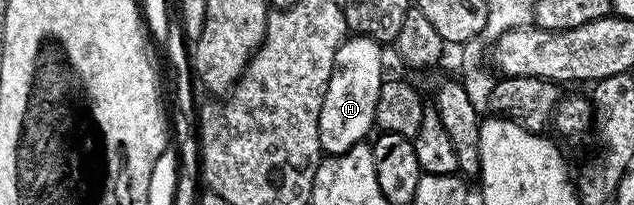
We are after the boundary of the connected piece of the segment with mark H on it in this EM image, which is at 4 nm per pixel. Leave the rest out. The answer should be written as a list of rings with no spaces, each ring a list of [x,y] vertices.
[[[352,34],[343,40],[333,61],[333,73],[325,97],[321,101],[319,118],[319,149],[324,156],[340,155],[353,145],[364,142],[375,127],[377,97],[385,78],[383,51],[376,39]]]

